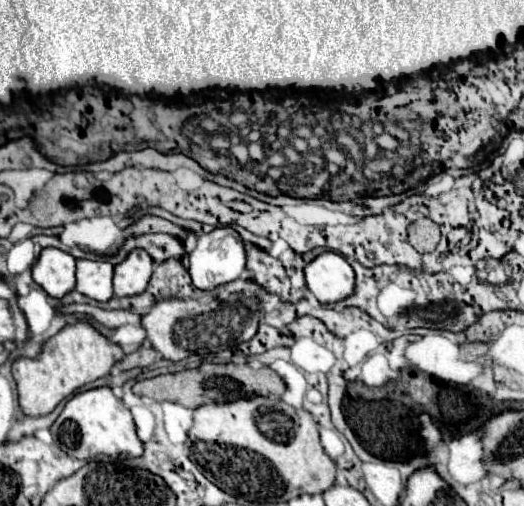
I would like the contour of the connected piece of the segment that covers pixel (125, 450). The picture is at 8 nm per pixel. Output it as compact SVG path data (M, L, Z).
M106 386L80 392L70 398L64 412L52 424L50 432L60 442L60 446L64 446L64 452L78 460L86 460L98 454L110 458L140 458L144 454L130 410Z

